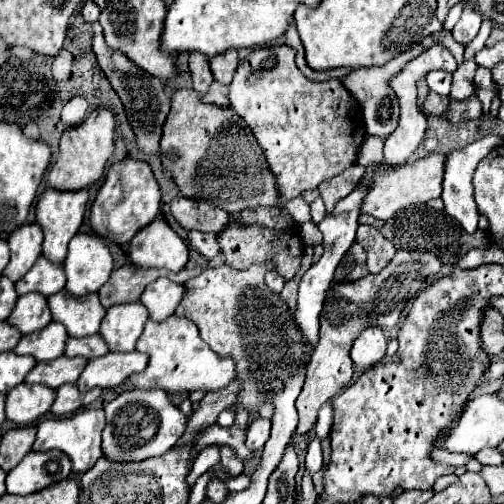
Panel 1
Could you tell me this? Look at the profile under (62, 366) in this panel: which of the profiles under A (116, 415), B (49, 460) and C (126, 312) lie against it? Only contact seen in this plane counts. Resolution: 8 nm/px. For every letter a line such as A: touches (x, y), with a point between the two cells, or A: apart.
A: apart
B: apart
C: apart

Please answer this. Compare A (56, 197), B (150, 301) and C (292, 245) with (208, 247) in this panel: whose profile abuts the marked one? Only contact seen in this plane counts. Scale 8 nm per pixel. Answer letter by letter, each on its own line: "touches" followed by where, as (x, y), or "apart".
A: apart
B: apart
C: touches (217, 243)

